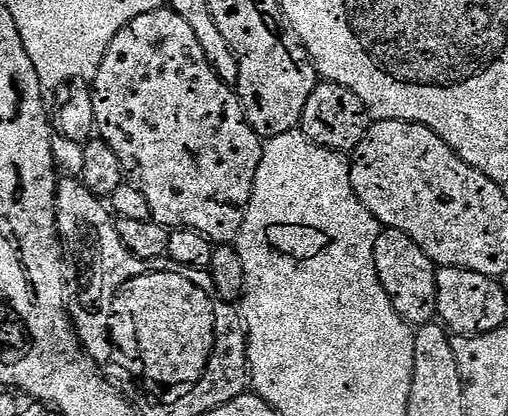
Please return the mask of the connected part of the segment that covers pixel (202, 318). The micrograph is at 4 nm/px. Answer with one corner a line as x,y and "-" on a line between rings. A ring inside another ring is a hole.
175,270
177,272
165,272
162,276
154,275
152,271
145,274
140,282
130,282
129,288
125,288
125,293
121,296
121,300
117,300
117,316
145,316
143,320
147,324
147,332
143,332
145,336
139,340
131,340
135,342
133,352
141,352
141,360
145,360
145,368
151,368
151,374
155,378
174,379
180,383
184,376
198,381
205,368
209,366
209,356
212,353
214,344
215,314
213,313
214,301
211,299
210,293
200,288
193,280
188,280
184,276
184,271

